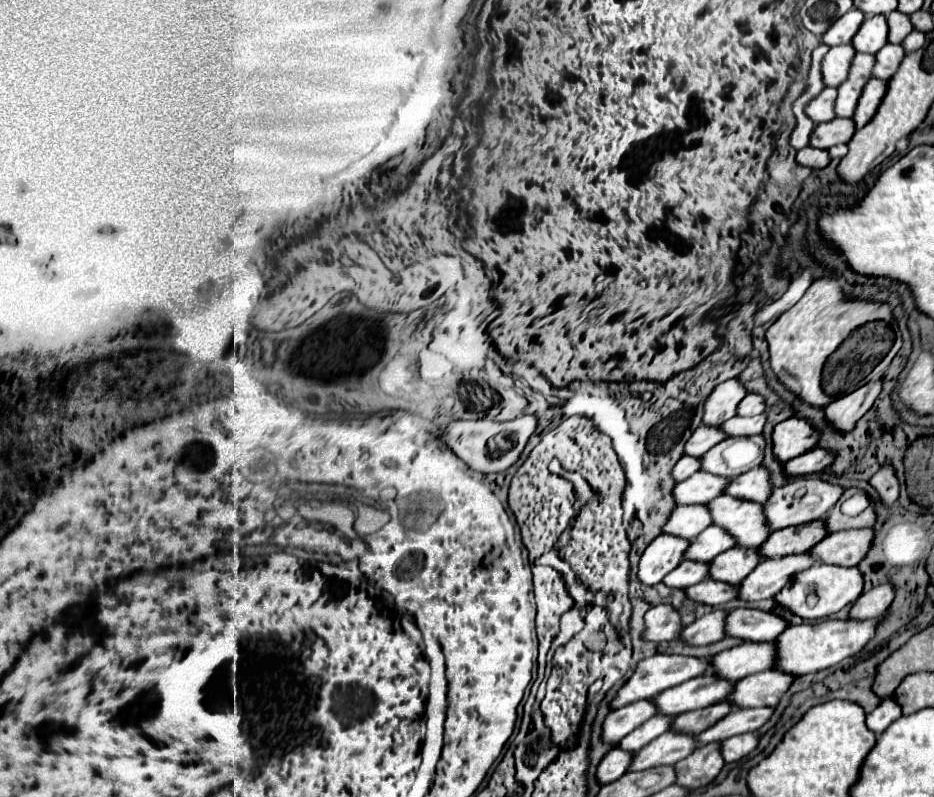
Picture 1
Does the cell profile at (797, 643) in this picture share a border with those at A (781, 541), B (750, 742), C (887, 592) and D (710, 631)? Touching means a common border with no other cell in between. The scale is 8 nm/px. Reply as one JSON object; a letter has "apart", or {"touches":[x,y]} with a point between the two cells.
{"A":"apart","B":"apart","C":{"touches":[866,618]},"D":"apart"}

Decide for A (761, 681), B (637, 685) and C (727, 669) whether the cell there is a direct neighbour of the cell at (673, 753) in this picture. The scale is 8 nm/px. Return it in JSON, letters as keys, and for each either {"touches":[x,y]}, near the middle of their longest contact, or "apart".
{"A":"apart","B":"apart","C":"apart"}

